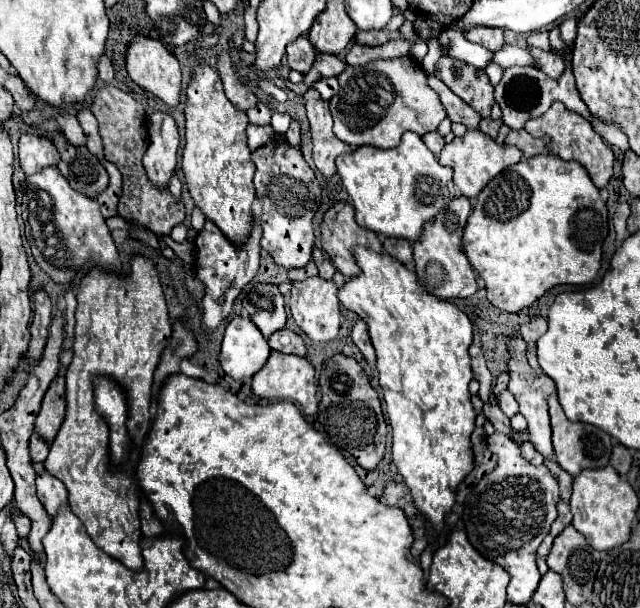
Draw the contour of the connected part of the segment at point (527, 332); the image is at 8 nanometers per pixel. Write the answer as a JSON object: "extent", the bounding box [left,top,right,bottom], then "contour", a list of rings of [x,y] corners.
{"extent":[521,316,547,370],"contour":[[[537,316],[537,318],[533,318],[531,322],[525,322],[525,324],[521,326],[521,336],[523,336],[523,340],[527,342],[527,360],[529,360],[529,364],[531,364],[535,370],[539,370],[537,354],[535,354],[535,344],[537,344],[539,336],[545,334],[545,330],[547,330],[547,320],[541,318],[541,316]]]}

